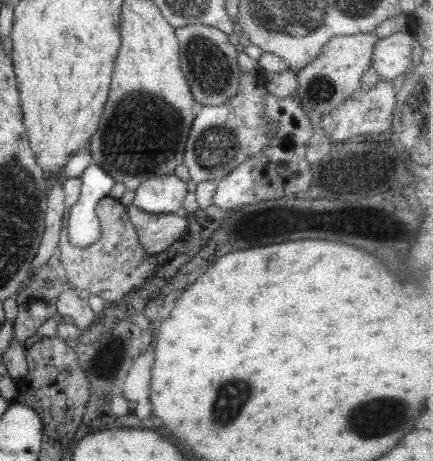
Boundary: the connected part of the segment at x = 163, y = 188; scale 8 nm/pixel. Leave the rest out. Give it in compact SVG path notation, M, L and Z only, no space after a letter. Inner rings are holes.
M176 175L150 178L138 185L133 205L152 214L175 213L188 194L186 182Z

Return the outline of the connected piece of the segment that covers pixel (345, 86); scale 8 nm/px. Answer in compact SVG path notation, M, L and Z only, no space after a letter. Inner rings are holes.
M362 33L350 36L332 37L322 48L322 52L297 74L296 98L304 110L315 110L320 114L333 111L360 90L360 80L371 67L378 35Z

